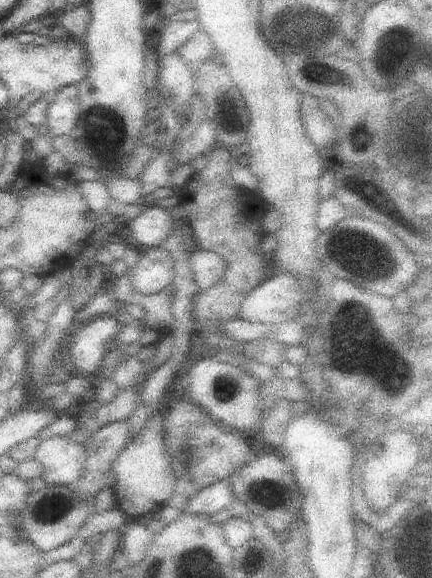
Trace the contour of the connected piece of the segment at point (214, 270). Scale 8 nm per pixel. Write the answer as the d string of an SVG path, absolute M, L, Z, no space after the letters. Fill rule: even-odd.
M198 249L190 254L190 264L199 293L219 283L227 271L225 259L209 250Z

